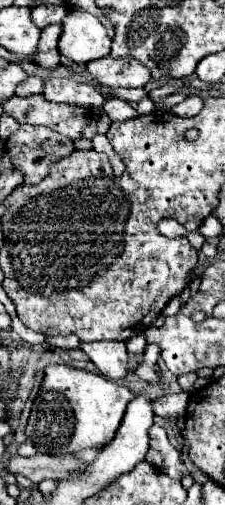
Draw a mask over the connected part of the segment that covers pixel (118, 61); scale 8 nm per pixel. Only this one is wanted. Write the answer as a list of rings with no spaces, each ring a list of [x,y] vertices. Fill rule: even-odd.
[[[105,56],[87,64],[87,72],[111,88],[141,88],[151,80],[151,72],[133,56]]]

